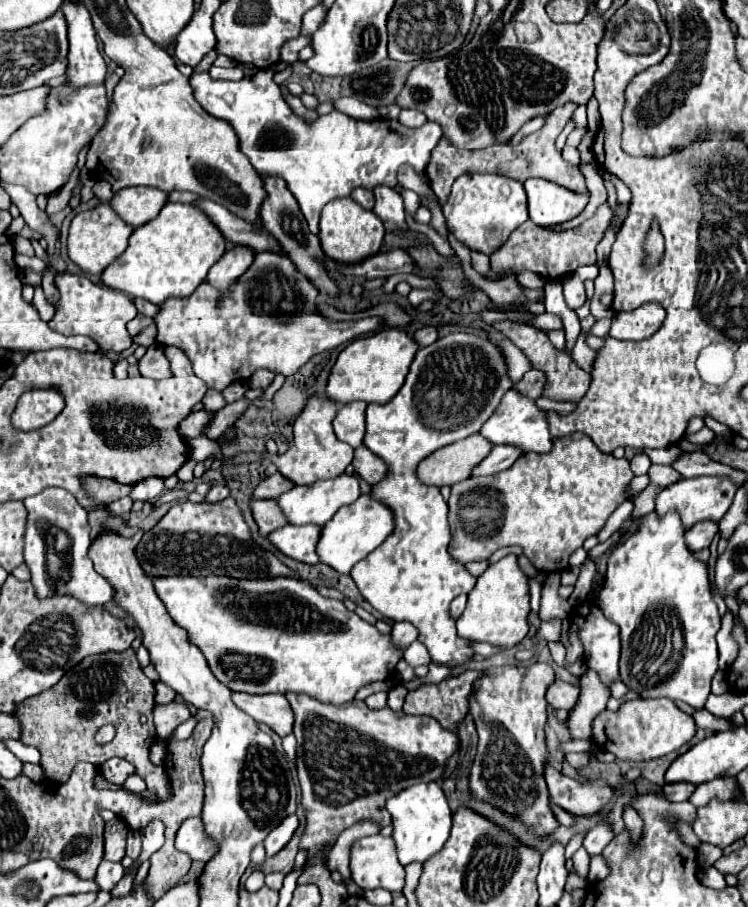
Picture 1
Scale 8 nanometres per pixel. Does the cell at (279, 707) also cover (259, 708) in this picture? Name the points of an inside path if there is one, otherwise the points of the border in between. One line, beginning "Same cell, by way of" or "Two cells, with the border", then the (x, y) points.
Same cell, by way of (269, 709)

